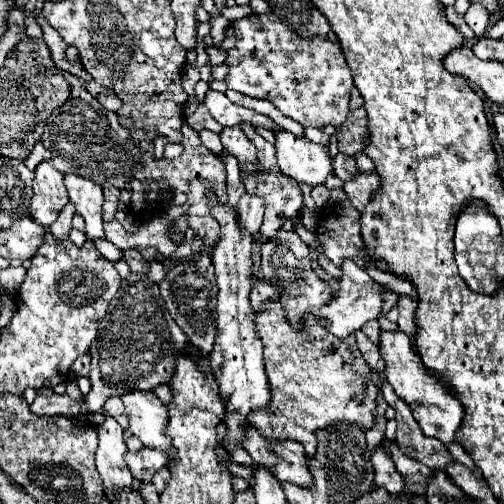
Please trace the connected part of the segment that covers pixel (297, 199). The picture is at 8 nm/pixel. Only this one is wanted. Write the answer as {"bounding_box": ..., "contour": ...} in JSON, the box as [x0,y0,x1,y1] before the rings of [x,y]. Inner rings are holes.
{"bounding_box":[241,122,303,238],"contour":[[[243,122],[241,128],[243,128],[243,132],[249,136],[249,140],[253,138],[253,144],[255,144],[255,148],[257,148],[257,154],[261,156],[261,164],[265,164],[265,168],[269,168],[269,172],[265,172],[265,176],[245,176],[243,172],[241,172],[241,176],[243,176],[243,183],[247,192],[252,195],[256,194],[265,200],[265,206],[267,206],[267,208],[265,208],[265,218],[263,218],[263,224],[261,224],[261,230],[259,230],[261,236],[265,236],[265,238],[275,238],[275,234],[277,234],[277,230],[283,226],[283,222],[289,220],[293,214],[297,214],[297,212],[301,210],[301,206],[303,206],[303,196],[301,196],[299,184],[293,184],[293,180],[289,180],[289,178],[285,178],[285,176],[281,176],[281,174],[277,172],[277,164],[275,164],[277,160],[275,160],[273,144],[267,142],[267,140],[263,140],[261,136],[257,136],[253,124]]]}

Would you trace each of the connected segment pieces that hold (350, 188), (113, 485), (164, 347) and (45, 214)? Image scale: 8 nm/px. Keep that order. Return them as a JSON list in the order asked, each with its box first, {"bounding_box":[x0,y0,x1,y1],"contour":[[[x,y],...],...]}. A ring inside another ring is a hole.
[{"bounding_box":[343,170,379,212],"contour":[[[359,170],[357,176],[353,176],[351,180],[347,180],[343,184],[345,194],[349,196],[349,202],[353,204],[353,208],[357,208],[361,212],[361,208],[365,208],[365,204],[373,198],[375,188],[379,188],[379,178],[375,172],[363,172]]]},{"bounding_box":[95,410,133,496],"contour":[[[103,410],[103,422],[97,426],[99,446],[95,452],[95,466],[107,488],[107,494],[117,496],[119,488],[131,488],[133,476],[123,460],[127,446],[123,440],[123,428]]]},{"bounding_box":[31,272,197,418],"contour":[[[129,272],[129,276],[123,278],[117,296],[111,300],[107,316],[101,320],[97,340],[89,350],[93,386],[91,392],[83,398],[85,404],[77,406],[67,394],[63,396],[37,394],[35,402],[31,404],[31,412],[41,416],[73,418],[81,414],[81,408],[85,408],[85,414],[89,412],[97,414],[103,410],[103,404],[109,396],[123,396],[133,388],[153,390],[159,384],[167,384],[169,376],[173,374],[175,358],[185,350],[197,354],[197,350],[187,342],[181,328],[169,316],[165,308],[165,300],[161,300],[159,286],[153,284],[145,274]]]},{"bounding_box":[31,160,69,228],"contour":[[[51,160],[41,162],[35,168],[35,178],[31,182],[33,198],[31,198],[31,218],[39,224],[49,228],[55,220],[59,210],[69,202],[67,188],[63,184],[63,174],[53,168]]]}]

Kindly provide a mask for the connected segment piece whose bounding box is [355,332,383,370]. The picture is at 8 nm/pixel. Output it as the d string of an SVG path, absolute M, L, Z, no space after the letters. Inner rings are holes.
M355 332L355 338L357 338L359 350L361 350L365 362L367 362L373 370L383 370L383 360L381 360L381 356L379 356L379 348L377 348L363 332Z

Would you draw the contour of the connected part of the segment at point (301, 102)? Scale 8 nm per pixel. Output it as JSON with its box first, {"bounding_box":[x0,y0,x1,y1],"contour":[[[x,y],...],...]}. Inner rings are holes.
{"bounding_box":[221,12,353,128],"contour":[[[267,12],[231,22],[221,48],[229,66],[225,76],[227,88],[251,98],[269,100],[277,110],[305,128],[341,126],[345,122],[353,78],[339,42],[317,34],[303,38],[289,30],[275,14]]]}

